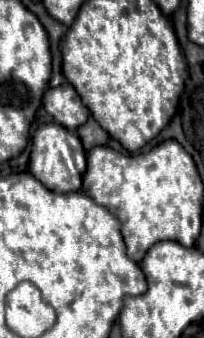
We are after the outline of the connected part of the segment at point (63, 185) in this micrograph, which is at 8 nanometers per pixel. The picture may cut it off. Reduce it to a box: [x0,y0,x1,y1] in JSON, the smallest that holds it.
[29,123,86,193]

